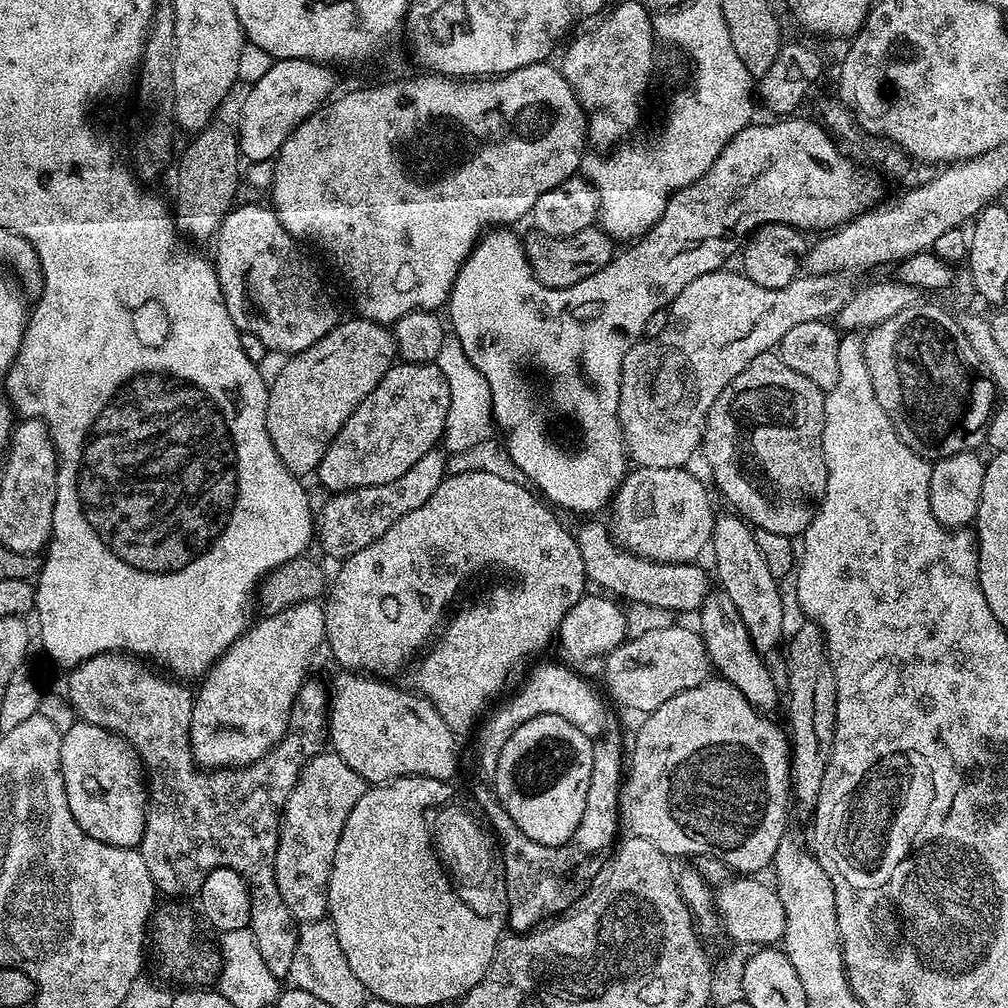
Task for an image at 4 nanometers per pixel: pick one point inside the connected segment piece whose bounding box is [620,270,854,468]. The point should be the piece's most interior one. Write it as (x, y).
(721, 322)

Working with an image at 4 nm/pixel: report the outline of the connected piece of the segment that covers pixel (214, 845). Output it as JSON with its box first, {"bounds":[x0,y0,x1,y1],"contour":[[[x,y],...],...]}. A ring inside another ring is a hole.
{"bounds":[66,653,329,978],"contour":[[[104,653],[84,660],[69,671],[71,674],[68,678],[66,697],[75,715],[83,723],[102,726],[112,733],[118,733],[136,749],[136,755],[140,757],[146,773],[148,813],[138,850],[142,854],[142,862],[146,862],[146,870],[150,870],[150,878],[156,884],[157,893],[164,895],[165,892],[168,895],[165,897],[168,898],[195,897],[202,882],[206,882],[206,878],[214,870],[229,868],[242,874],[250,890],[252,917],[248,927],[252,929],[254,942],[258,942],[258,954],[262,954],[262,962],[269,968],[270,974],[277,978],[287,978],[294,959],[294,949],[298,946],[300,930],[298,921],[294,914],[290,914],[282,894],[278,894],[278,882],[274,878],[274,858],[278,850],[284,803],[288,801],[290,790],[294,790],[306,762],[325,751],[329,743],[329,689],[326,684],[324,688],[323,682],[315,678],[305,680],[292,707],[288,732],[276,743],[275,748],[269,750],[262,758],[245,768],[201,770],[192,757],[190,746],[193,689],[188,689],[191,687],[167,675],[155,676],[151,667],[139,668],[131,662],[136,663],[125,653]]]}

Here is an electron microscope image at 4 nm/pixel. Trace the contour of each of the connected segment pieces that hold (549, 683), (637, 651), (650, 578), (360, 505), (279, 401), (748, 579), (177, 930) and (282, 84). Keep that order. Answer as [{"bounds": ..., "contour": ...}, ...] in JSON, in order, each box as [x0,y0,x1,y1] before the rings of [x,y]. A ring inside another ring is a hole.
[{"bounds":[508,664,606,738],"contour":[[[540,664],[528,676],[528,681],[517,690],[508,702],[512,705],[512,716],[520,716],[524,722],[534,718],[541,712],[556,712],[558,718],[566,718],[566,722],[574,722],[582,730],[582,734],[596,738],[600,736],[606,725],[604,704],[600,696],[579,676],[571,672],[564,664]]]},{"bounds":[602,624,713,714],"contour":[[[664,624],[661,628],[648,628],[634,636],[625,639],[602,660],[604,684],[622,707],[647,714],[658,710],[662,702],[670,702],[674,694],[690,690],[709,679],[713,671],[712,661],[708,659],[704,640],[695,627]]]},{"bounds":[575,519,711,612],"contour":[[[589,519],[579,530],[575,531],[579,553],[582,554],[585,579],[619,599],[626,598],[632,602],[640,602],[646,606],[672,610],[674,612],[699,611],[704,600],[711,591],[711,577],[694,562],[658,563],[648,560],[627,549],[622,549],[613,538],[609,527],[596,520]]]},{"bounds":[318,447,449,562],"contour":[[[439,447],[431,448],[422,454],[422,458],[418,458],[418,462],[414,462],[414,466],[410,466],[406,474],[402,474],[402,478],[394,478],[394,482],[329,495],[328,501],[318,508],[318,544],[320,540],[321,546],[330,555],[337,556],[340,562],[358,554],[358,550],[382,538],[382,534],[386,534],[386,530],[390,530],[398,518],[406,518],[410,510],[418,510],[418,506],[422,506],[422,502],[426,502],[426,498],[438,490],[449,471],[447,458]]]},{"bounds":[266,319,397,478],"contour":[[[341,319],[308,349],[289,355],[280,373],[271,377],[266,428],[278,458],[297,478],[319,469],[338,430],[397,363],[395,335],[383,324],[355,319]]]},{"bounds":[710,516,786,654],"contour":[[[716,516],[716,525],[712,527],[712,543],[710,556],[716,559],[715,579],[720,579],[719,587],[738,606],[738,614],[742,614],[742,622],[746,622],[746,630],[752,639],[752,645],[762,654],[775,646],[785,635],[786,617],[783,614],[782,598],[778,577],[770,574],[766,562],[762,559],[762,550],[758,550],[756,532],[743,516]]]},{"bounds":[150,902,222,986],"contour":[[[164,902],[153,911],[150,921],[150,940],[156,943],[156,956],[160,959],[161,981],[173,980],[180,984],[212,986],[217,983],[222,971],[222,952],[208,940],[196,940],[200,932],[196,920],[184,902]],[[168,903],[168,904],[164,904]],[[164,979],[164,980],[163,980]]]},{"bounds":[242,60,337,161],"contour":[[[313,60],[272,61],[270,70],[266,70],[265,76],[258,78],[250,88],[252,101],[248,104],[248,133],[242,136],[242,144],[246,149],[246,156],[249,161],[271,161],[279,156],[286,138],[290,138],[290,134],[294,134],[294,130],[298,126],[302,126],[302,122],[306,122],[306,118],[310,118],[319,108],[329,103],[330,97],[337,91],[337,89],[335,90],[336,76],[332,72],[335,71],[329,65],[319,64]]]}]

